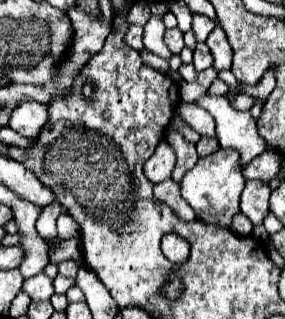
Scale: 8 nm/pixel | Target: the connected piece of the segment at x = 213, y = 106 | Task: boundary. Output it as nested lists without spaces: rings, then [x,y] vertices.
[[[203,95],[197,105],[214,117],[220,147],[234,149],[240,153],[240,165],[250,163],[254,157],[268,149],[266,141],[258,135],[254,117],[248,111],[232,109],[228,97]]]

